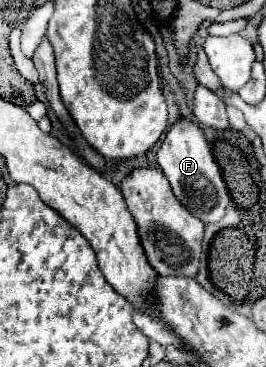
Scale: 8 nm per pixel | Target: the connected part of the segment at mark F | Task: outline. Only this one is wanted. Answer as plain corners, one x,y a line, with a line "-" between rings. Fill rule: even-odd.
178,119
174,123
174,127
166,133
162,147
158,149
158,165
170,181
176,199
202,223
218,223
224,217
224,211
230,203
230,193
222,179
220,167
212,155
212,149
196,123
190,123
186,119

